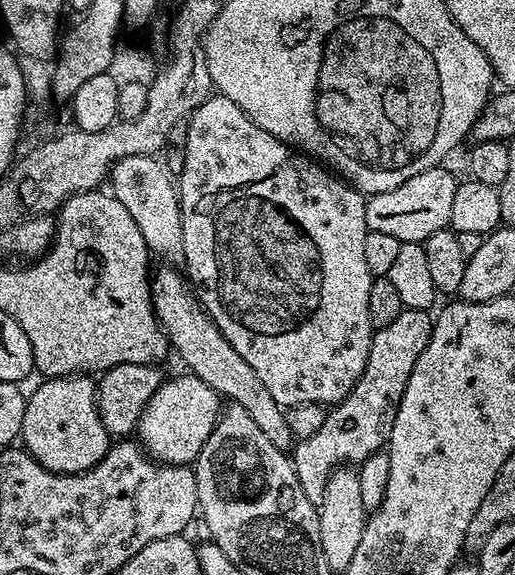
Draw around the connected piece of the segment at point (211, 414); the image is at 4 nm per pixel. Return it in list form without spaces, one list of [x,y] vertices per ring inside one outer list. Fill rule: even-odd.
[[[182,374],[176,379],[168,378],[157,393],[153,393],[149,405],[145,405],[141,413],[137,428],[137,439],[143,450],[156,463],[172,463],[174,467],[194,464],[209,433],[213,433],[221,410],[221,396],[212,387],[205,385],[205,381],[196,375]]]

